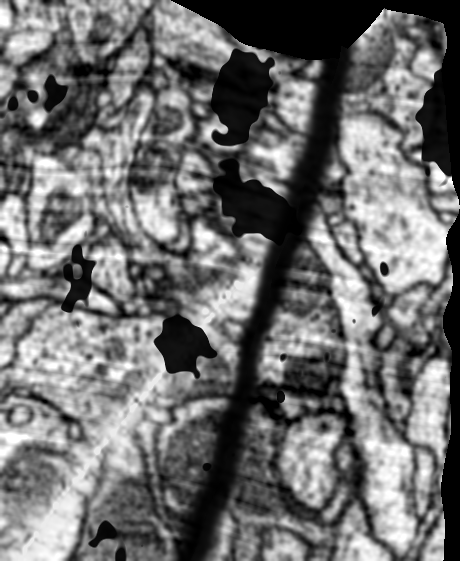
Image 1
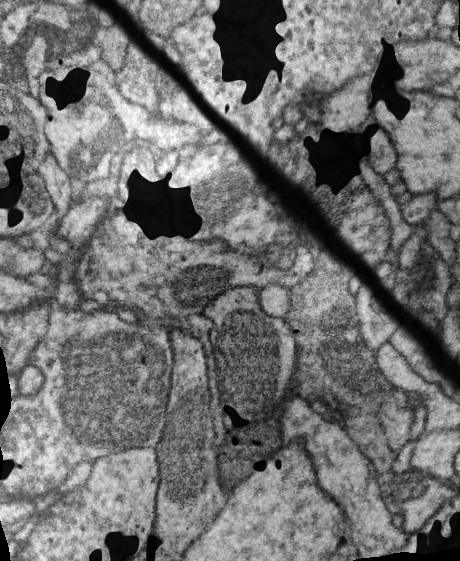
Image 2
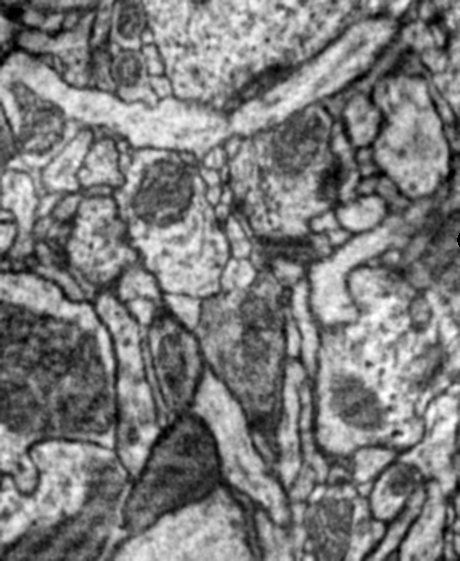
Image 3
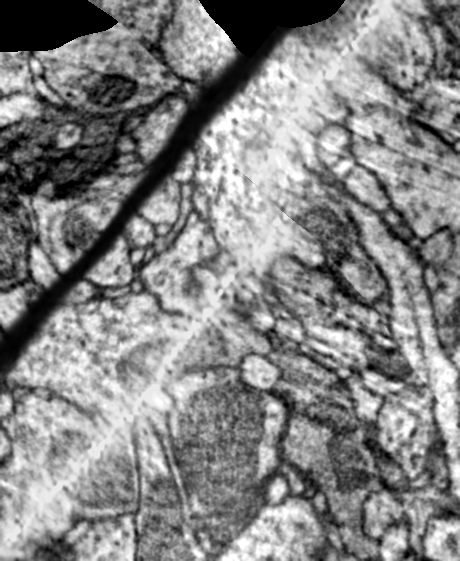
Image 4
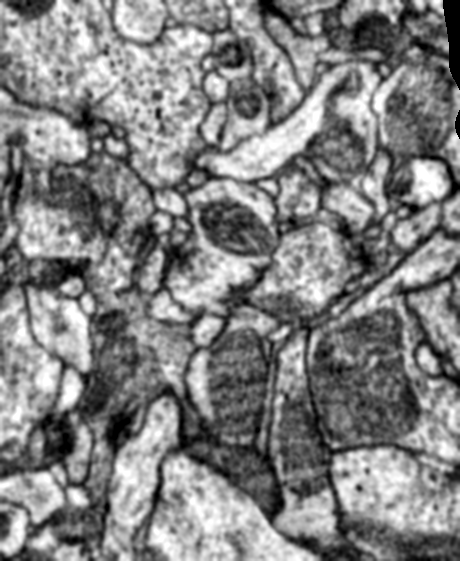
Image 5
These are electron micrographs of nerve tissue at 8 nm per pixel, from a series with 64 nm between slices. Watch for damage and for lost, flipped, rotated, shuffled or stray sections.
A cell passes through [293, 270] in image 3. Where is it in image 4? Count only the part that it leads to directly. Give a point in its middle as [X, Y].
[383, 386]

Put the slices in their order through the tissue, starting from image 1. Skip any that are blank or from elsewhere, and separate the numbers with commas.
1, 4, 2, 5, 3

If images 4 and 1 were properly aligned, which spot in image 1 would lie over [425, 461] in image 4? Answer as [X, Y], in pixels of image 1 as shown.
[333, 499]

